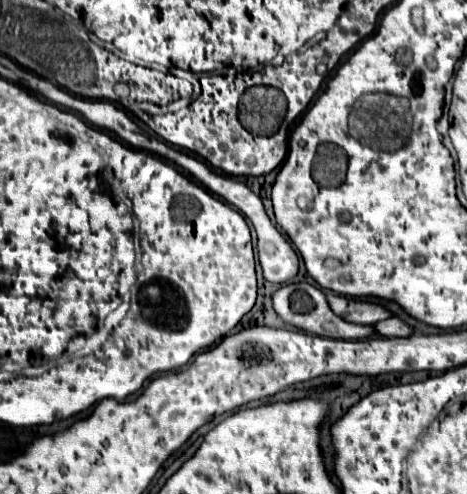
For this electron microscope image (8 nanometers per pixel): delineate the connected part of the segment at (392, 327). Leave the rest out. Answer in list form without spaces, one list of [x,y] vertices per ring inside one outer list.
[[[387,318],[387,320],[381,320],[379,324],[373,324],[373,328],[375,328],[375,332],[379,334],[379,336],[409,336],[409,334],[413,334],[413,328],[411,326],[407,326],[403,320],[399,320],[399,318]]]

